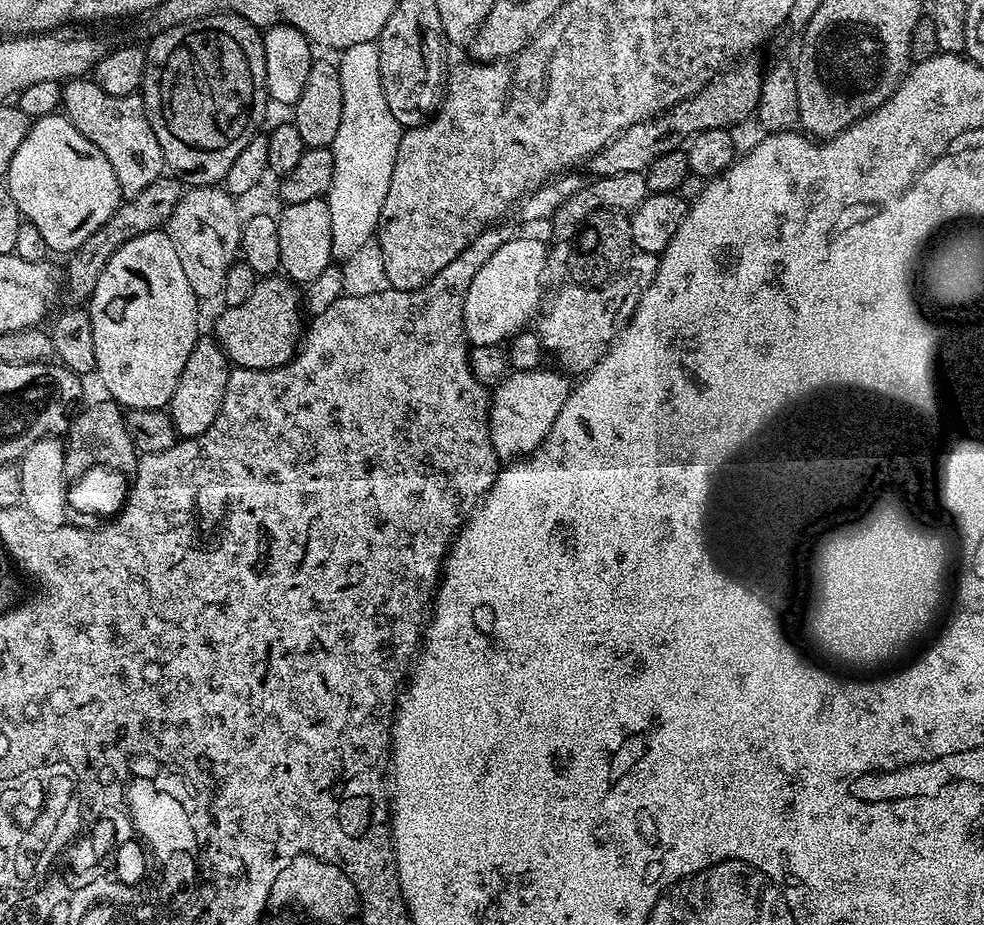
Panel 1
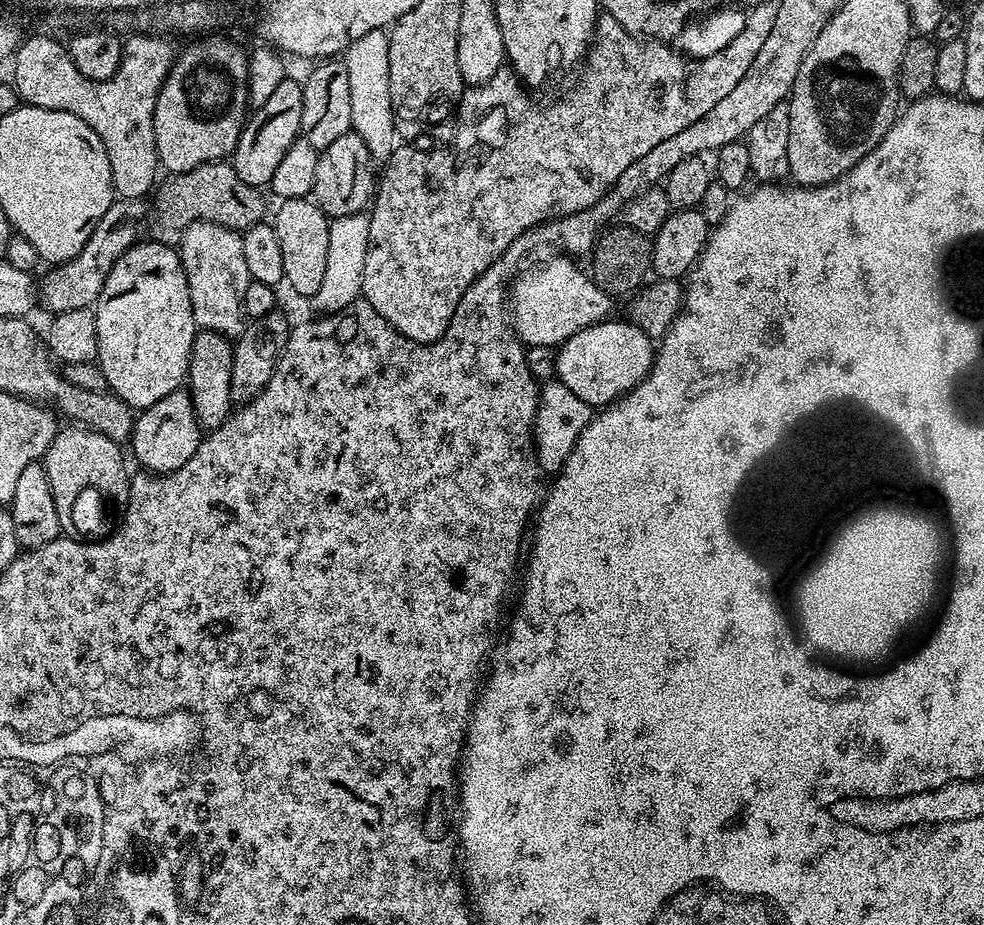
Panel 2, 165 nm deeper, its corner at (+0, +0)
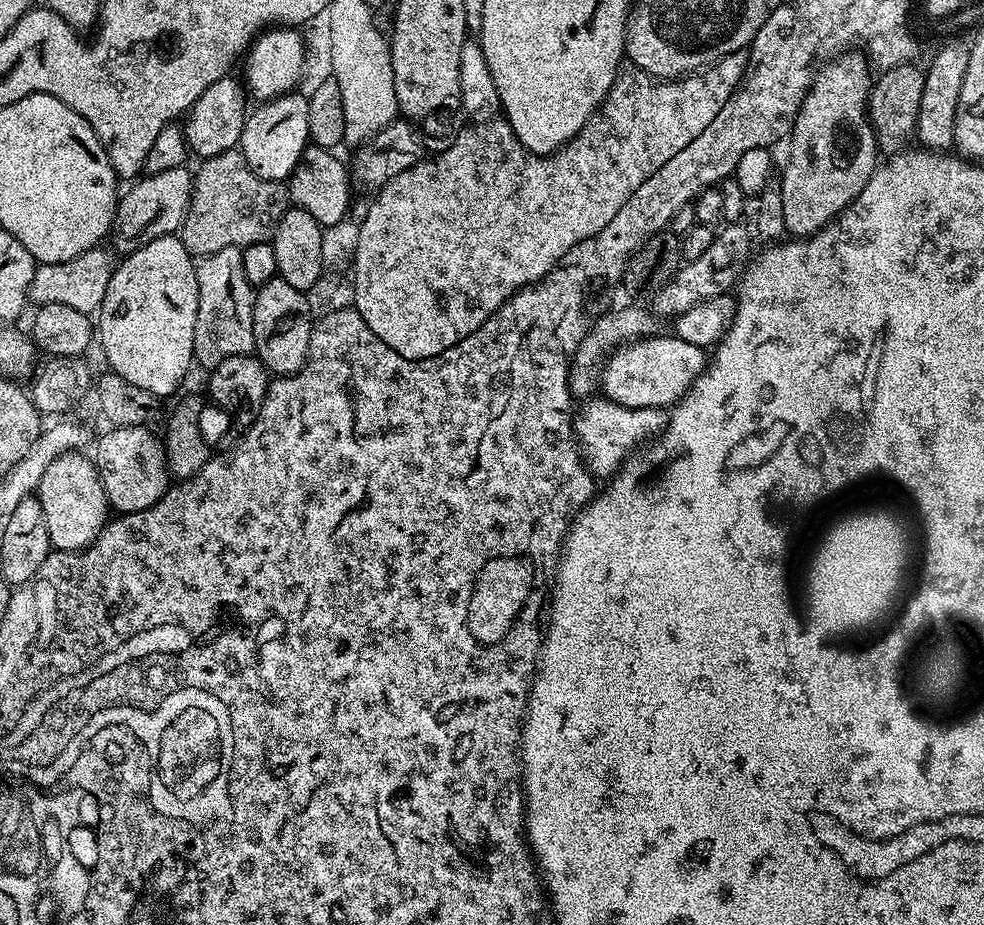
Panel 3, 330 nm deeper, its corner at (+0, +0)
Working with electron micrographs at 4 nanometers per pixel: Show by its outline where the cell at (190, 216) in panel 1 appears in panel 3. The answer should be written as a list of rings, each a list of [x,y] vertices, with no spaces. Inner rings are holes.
[[[223,248],[203,257],[196,265],[198,278],[198,318],[194,326],[194,360],[213,369],[223,359],[235,355],[249,355],[255,349],[252,329],[253,285],[242,270],[242,251]]]

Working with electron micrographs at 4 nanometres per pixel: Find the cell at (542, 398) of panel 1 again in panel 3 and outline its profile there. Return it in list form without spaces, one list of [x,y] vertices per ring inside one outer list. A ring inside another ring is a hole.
[[[603,398],[589,399],[581,403],[579,408],[574,416],[574,427],[580,445],[580,455],[583,456],[584,465],[588,467],[593,477],[602,476],[601,479],[604,480],[619,471],[627,456],[638,446],[636,444],[642,441],[645,443],[659,435],[668,424],[669,418],[669,413],[663,408],[626,407]]]

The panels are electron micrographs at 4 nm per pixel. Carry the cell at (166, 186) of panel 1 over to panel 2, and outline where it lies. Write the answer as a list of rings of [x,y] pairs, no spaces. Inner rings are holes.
[[[211,160],[208,164],[198,166],[189,172],[178,172],[167,177],[168,181],[161,183],[155,189],[154,197],[156,201],[150,204],[150,232],[151,239],[157,244],[167,244],[169,246],[179,245],[182,234],[194,222],[214,222],[218,226],[243,230],[261,223],[264,216],[264,192],[261,189],[250,186],[238,178],[238,174],[233,170],[231,163],[224,160]]]

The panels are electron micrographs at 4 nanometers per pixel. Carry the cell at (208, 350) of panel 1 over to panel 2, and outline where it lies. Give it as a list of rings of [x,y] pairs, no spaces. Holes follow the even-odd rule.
[[[177,390],[166,394],[166,398],[158,398],[154,406],[143,409],[135,417],[130,452],[132,448],[137,462],[144,467],[141,469],[152,474],[163,474],[186,466],[186,462],[194,458],[194,450],[198,450],[201,439],[202,429],[192,405],[192,393]]]

